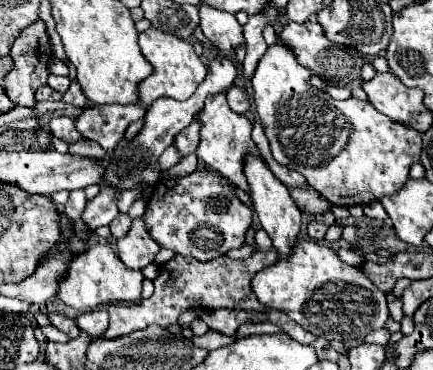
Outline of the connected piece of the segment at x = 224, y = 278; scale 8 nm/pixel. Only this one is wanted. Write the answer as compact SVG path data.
M254 234L245 235L246 243L254 248L252 257L236 261L228 257L218 257L214 261L196 261L192 257L180 257L176 255L168 263L162 265L162 273L154 281L154 295L150 299L140 299L136 303L110 303L108 313L110 313L110 325L108 331L104 331L104 339L116 339L120 335L128 335L132 331L146 329L148 325L174 325L178 323L178 317L182 311L192 309L192 307L202 307L202 309L220 309L220 307L230 307L230 309L258 309L262 311L264 307L258 303L256 295L250 289L250 279L254 273L260 269L272 265L278 260L276 250L272 247L269 251L263 252L258 249Z

